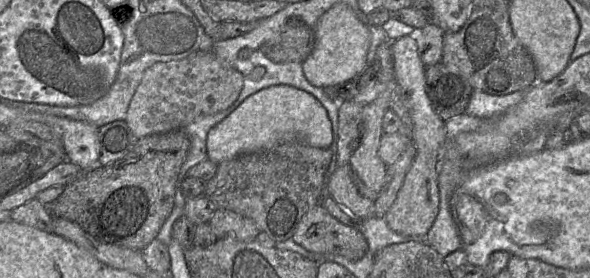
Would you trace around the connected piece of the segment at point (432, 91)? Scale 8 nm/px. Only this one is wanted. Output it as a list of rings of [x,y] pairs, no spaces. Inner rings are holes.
[[[439,62],[425,68],[425,81],[432,107],[444,122],[466,112],[474,89],[464,76]]]

